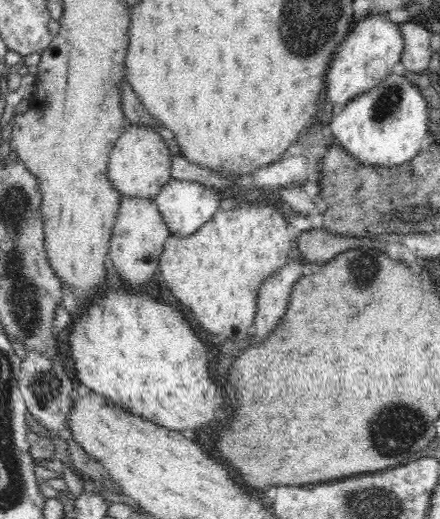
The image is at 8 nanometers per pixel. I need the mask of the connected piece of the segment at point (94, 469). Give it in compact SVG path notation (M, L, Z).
M73 435L67 439L67 452L74 467L88 479L102 483L114 493L123 493L121 487L109 476L108 470L88 452L84 452L84 448L76 442Z

